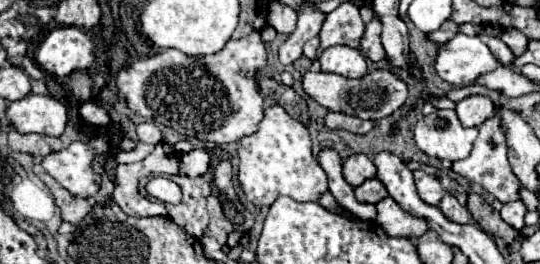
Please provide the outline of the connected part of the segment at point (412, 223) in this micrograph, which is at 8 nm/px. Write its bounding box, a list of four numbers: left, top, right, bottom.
[375,196,429,238]

